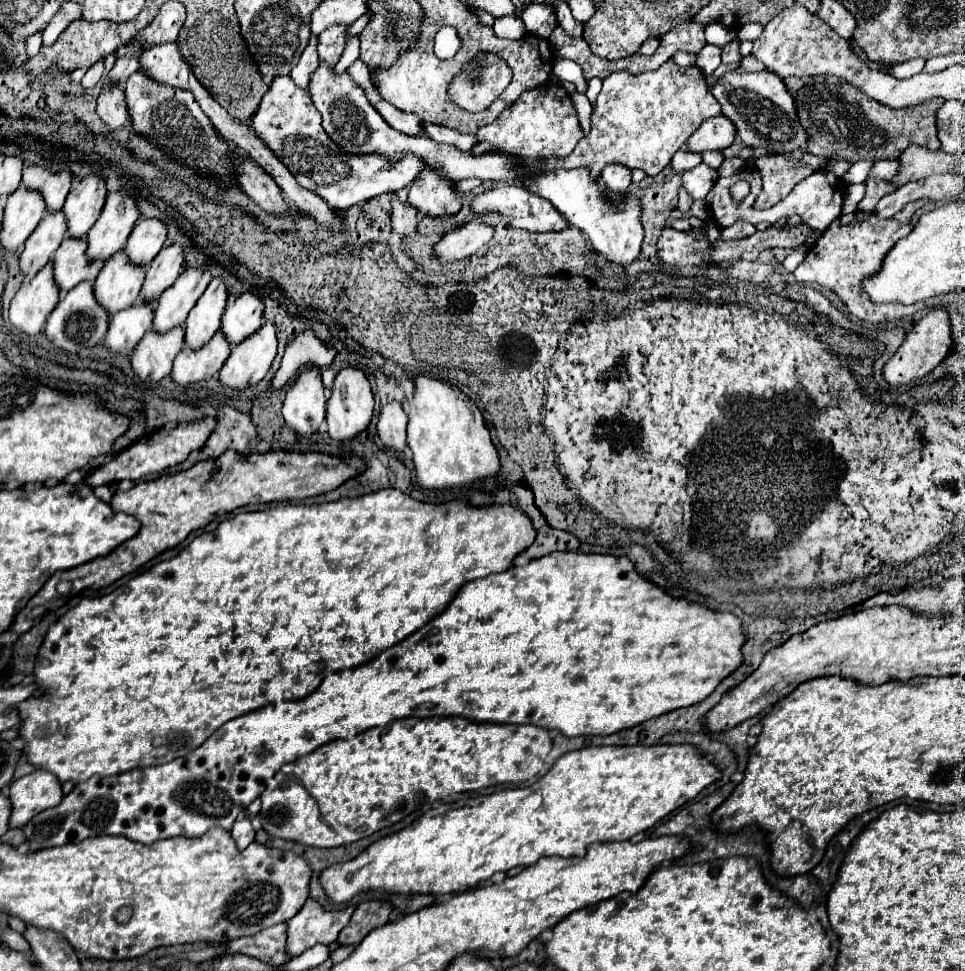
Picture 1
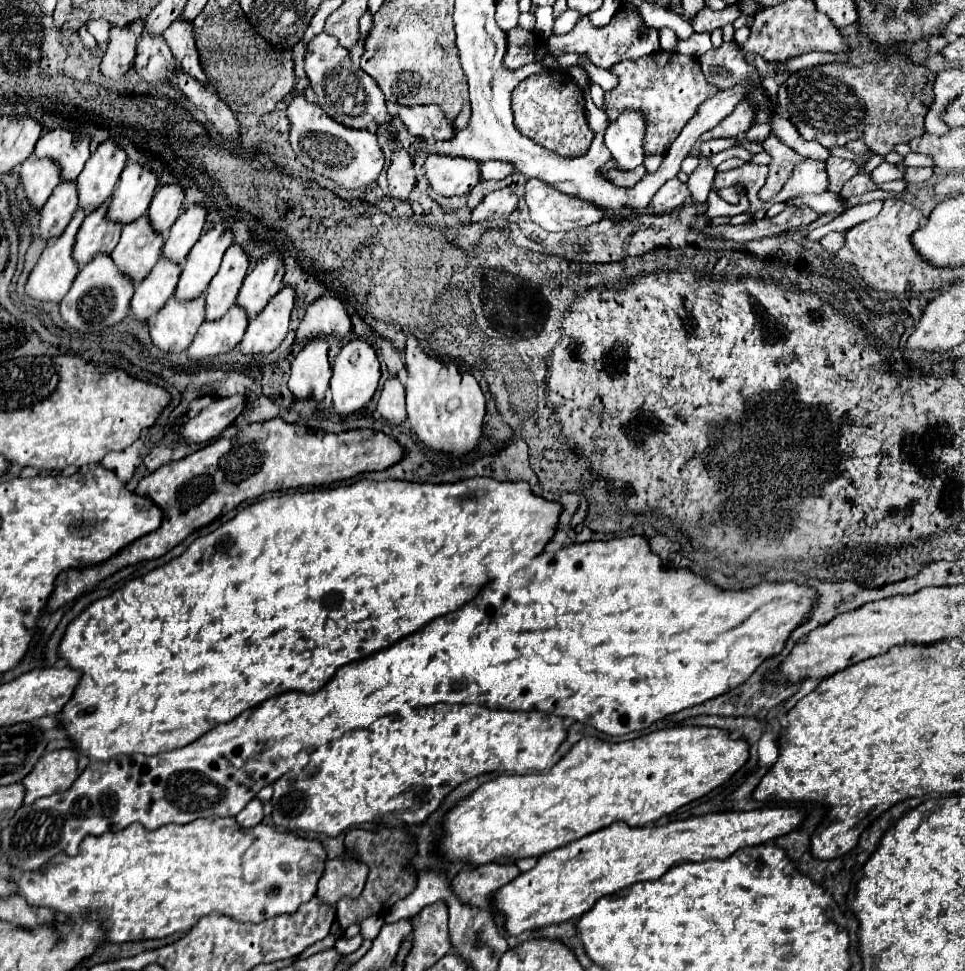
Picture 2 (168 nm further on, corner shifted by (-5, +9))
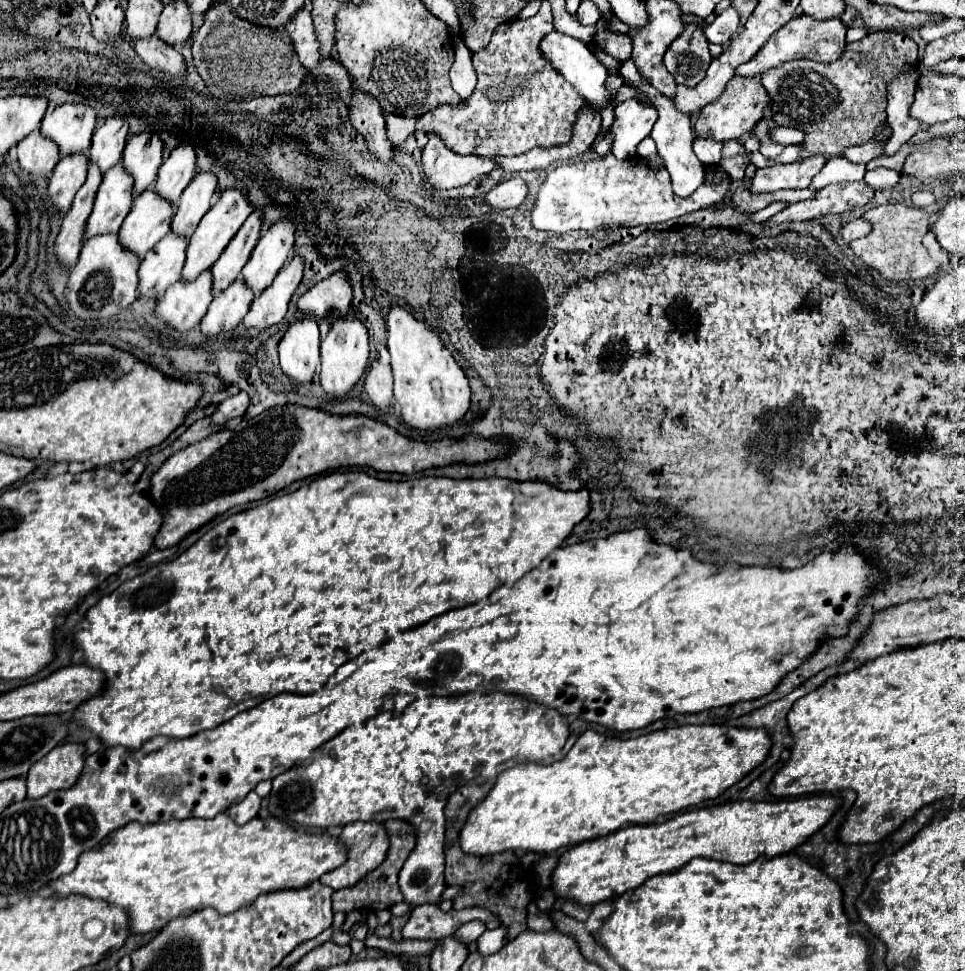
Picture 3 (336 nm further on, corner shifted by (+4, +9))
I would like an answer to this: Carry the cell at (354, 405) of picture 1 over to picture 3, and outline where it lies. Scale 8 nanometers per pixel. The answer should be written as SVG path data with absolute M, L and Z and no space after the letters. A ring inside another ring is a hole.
M340 317L332 323L328 335L320 343L322 355L322 371L320 371L320 385L330 397L344 397L348 395L358 379L362 377L366 363L368 363L368 329L356 317Z

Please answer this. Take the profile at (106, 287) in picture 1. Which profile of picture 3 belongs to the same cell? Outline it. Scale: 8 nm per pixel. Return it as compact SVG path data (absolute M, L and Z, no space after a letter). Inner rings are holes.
M146 189L134 199L132 211L126 215L120 227L120 241L136 255L144 257L154 243L158 243L166 233L170 233L170 223L176 207L162 199L154 189Z

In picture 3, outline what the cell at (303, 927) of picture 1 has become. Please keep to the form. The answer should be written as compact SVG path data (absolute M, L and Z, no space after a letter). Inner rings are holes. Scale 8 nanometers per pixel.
M358 821L346 825L338 837L348 847L348 861L338 869L324 873L320 881L332 889L344 889L362 879L368 871L376 869L390 847L388 831L376 821Z

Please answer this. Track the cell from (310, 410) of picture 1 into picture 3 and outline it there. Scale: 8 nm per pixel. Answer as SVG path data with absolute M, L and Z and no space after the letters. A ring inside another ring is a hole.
M304 317L300 321L294 321L286 329L278 345L282 371L298 383L310 383L320 357L318 347L320 347L320 333L316 319Z

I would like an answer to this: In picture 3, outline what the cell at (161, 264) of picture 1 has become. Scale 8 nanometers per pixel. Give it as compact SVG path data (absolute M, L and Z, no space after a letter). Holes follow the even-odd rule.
M200 171L184 189L178 201L178 211L172 219L172 231L190 237L198 227L200 219L204 217L204 213L212 207L212 201L216 197L216 187L218 187L218 177L214 173Z

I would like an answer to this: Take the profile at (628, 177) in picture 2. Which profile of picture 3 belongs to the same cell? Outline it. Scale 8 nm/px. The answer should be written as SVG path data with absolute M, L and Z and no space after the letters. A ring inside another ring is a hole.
M608 155L604 159L560 165L548 173L538 201L532 209L530 221L536 229L564 235L574 229L600 231L600 229L620 229L636 225L656 225L668 219L682 217L686 213L716 205L726 199L732 181L722 181L720 185L700 185L690 197L678 197L672 191L670 175L666 169L650 169L642 157L616 159Z

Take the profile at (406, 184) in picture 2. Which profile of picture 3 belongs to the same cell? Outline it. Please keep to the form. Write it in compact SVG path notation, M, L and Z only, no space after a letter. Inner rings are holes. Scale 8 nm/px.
M356 85L352 87L352 99L348 101L348 117L352 127L366 139L370 153L380 161L392 161L392 143L386 137L386 121L380 103Z

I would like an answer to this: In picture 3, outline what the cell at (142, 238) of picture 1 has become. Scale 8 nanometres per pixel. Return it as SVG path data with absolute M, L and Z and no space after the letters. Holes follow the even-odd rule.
M182 143L170 151L162 167L158 169L156 193L168 199L170 203L178 203L182 191L196 175L196 151L190 143Z

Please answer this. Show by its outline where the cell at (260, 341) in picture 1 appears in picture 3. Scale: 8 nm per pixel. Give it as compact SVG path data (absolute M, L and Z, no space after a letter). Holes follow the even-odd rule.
M300 255L290 257L276 275L276 279L272 281L272 285L254 297L250 311L244 317L244 325L264 329L282 321L298 283L302 281L302 275L304 275L304 259Z

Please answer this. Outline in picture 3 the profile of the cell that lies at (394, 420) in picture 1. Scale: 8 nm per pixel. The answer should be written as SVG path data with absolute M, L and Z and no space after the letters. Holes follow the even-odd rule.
M380 359L372 361L366 373L366 381L364 381L364 389L370 397L370 401L378 407L378 409L386 409L392 405L394 395L392 395L392 371L390 365L382 363Z

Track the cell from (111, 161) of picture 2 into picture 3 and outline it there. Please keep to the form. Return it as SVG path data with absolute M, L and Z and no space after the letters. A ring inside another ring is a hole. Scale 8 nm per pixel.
M108 117L100 121L100 125L96 127L88 155L90 161L96 163L102 173L106 173L108 167L116 165L122 159L126 135L128 135L128 121L122 117Z

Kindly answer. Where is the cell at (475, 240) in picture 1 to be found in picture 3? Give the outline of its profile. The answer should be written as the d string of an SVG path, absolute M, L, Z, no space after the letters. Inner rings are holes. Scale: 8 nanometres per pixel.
M514 177L514 179L508 179L508 181L502 181L500 185L496 185L488 195L486 195L486 201L494 207L494 209L516 209L522 205L522 201L526 199L528 195L528 185L520 179L520 177Z

